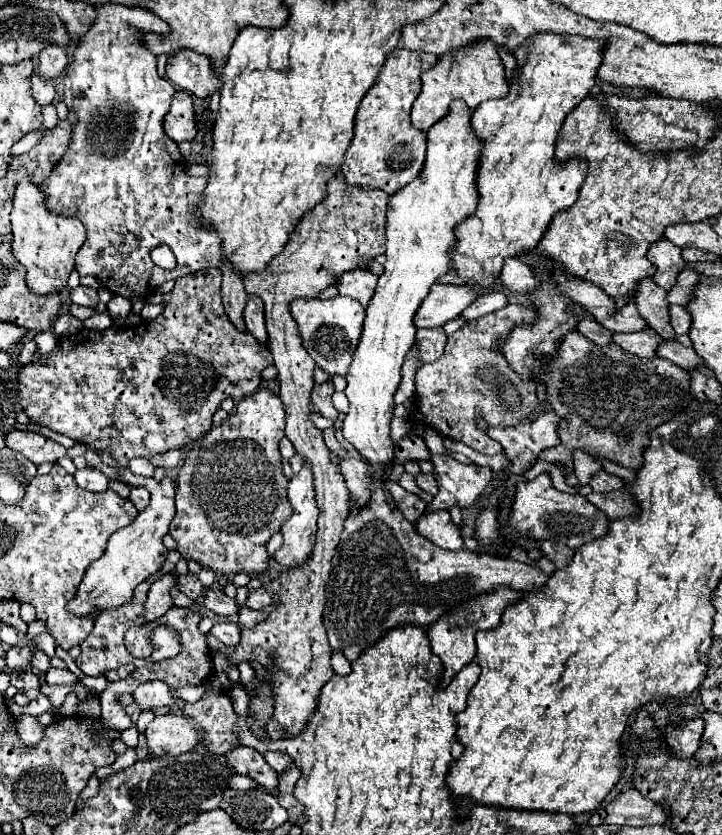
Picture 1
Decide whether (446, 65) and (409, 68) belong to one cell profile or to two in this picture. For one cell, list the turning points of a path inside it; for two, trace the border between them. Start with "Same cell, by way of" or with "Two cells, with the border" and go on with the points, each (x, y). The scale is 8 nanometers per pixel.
Two cells, with the border (426, 131), (415, 128), (411, 124), (410, 115), (413, 102), (415, 102), (421, 91), (421, 74), (432, 68), (437, 63), (438, 57)

